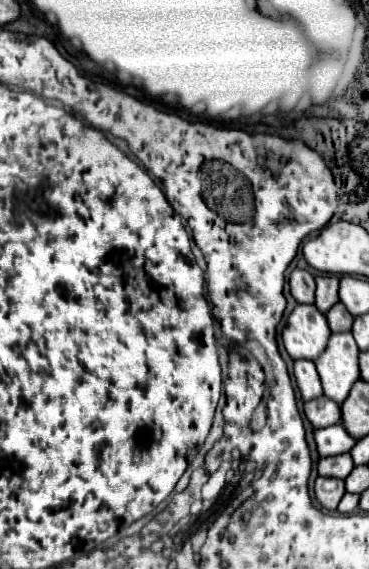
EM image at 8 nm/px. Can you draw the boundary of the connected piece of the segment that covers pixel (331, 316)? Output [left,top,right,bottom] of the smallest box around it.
[327,302,353,332]

